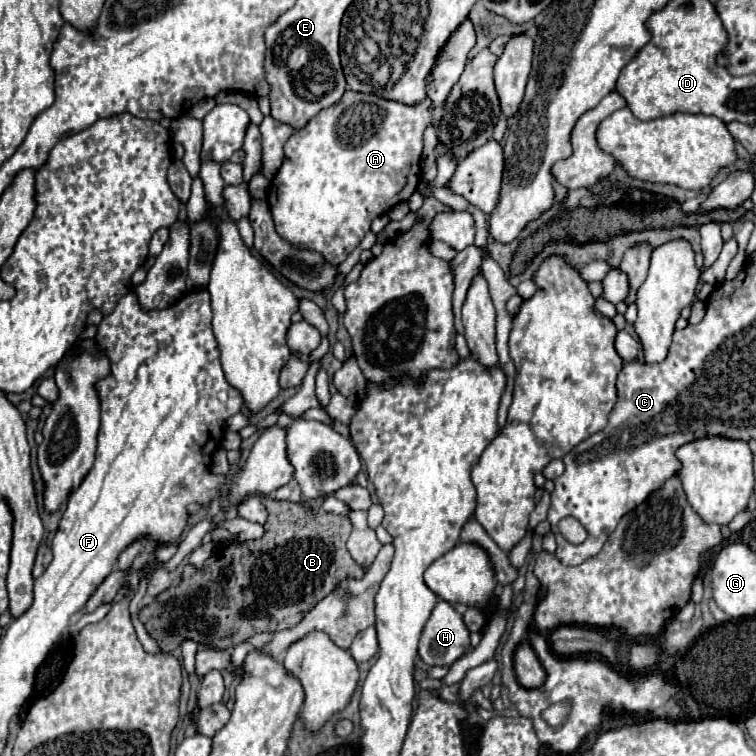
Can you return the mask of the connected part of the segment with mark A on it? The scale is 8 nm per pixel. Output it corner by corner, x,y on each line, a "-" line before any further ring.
347,90
343,94
343,98
333,106
333,108
325,108
321,110
303,130
297,130
285,144
285,158
283,158
283,164
279,168
279,172
275,174
275,178
271,180
269,188
267,188
267,202
269,202
269,208
271,208
271,214
273,214
273,222
275,222
275,230
281,238
285,238
291,246
295,248
307,248
307,250
315,250
319,252
329,264
333,266
339,266
359,244
361,240
365,238
365,234
371,230
371,222
389,212
395,204
407,200
419,180
421,180
421,166
419,166
419,160
421,160
421,148
423,148
423,130
427,124
435,122
439,126
439,120
443,116
443,108
435,108
433,112
429,110
429,98
423,100
421,104
417,104
417,108
409,108
405,104
397,104
397,102
391,102
391,100
383,100
375,94
361,94
361,92
353,92
353,90

